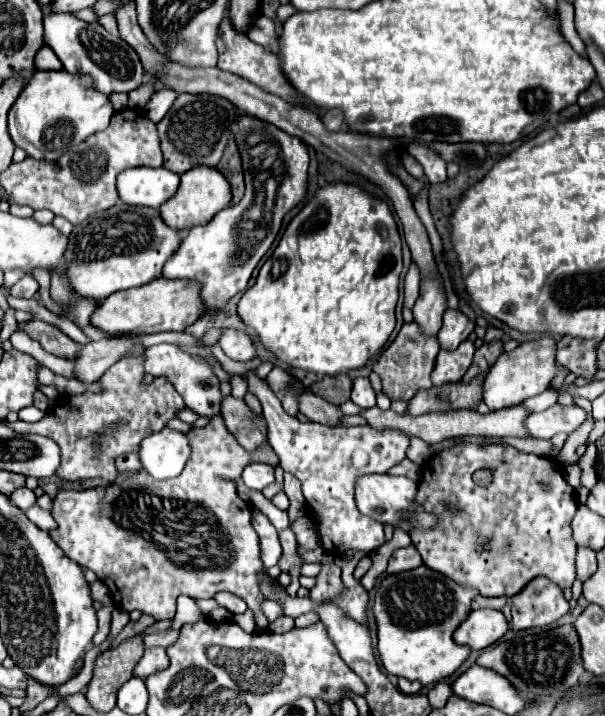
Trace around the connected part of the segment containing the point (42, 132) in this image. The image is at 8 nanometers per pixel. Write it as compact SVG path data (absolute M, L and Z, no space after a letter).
M36 72L8 114L8 132L12 142L36 160L56 162L90 134L108 128L114 108L108 96L92 90L92 80L68 72Z

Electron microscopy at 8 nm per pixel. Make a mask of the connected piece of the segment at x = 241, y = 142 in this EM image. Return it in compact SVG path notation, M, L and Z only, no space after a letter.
M240 116L238 118L238 130L236 130L236 144L238 144L242 164L244 164L244 178L246 178L244 198L240 200L240 204L220 210L208 224L190 228L184 234L178 252L166 262L166 266L162 270L164 278L192 278L192 280L198 280L202 284L202 298L204 298L208 308L222 308L226 304L226 300L230 300L234 294L246 290L248 280L250 280L256 264L260 262L260 258L270 250L272 242L276 240L276 234L282 228L284 216L296 204L300 204L306 198L306 192L308 192L308 164L310 164L310 158L308 158L306 144L300 138L290 136L290 134L278 130L276 126L272 126L268 122L262 122L258 118Z

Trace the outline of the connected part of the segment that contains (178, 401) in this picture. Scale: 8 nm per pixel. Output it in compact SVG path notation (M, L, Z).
M140 356L140 358L122 358L122 360L118 360L114 366L110 366L106 372L104 372L104 376L98 380L100 384L102 384L102 392L100 394L92 394L92 392L84 392L84 394L76 394L76 396L62 396L60 398L60 402L58 404L54 404L54 408L40 420L40 422L34 422L34 424L28 424L28 422L14 422L14 424L10 424L10 422L6 422L6 420L2 420L4 424L8 424L12 430L16 430L16 432L20 432L20 434L42 434L42 436L48 436L50 440L54 440L58 446L60 446L60 454L62 454L62 462L60 462L60 468L56 470L56 476L58 478L62 478L62 480L68 480L68 482L74 482L74 480L86 480L86 478L104 478L106 482L114 482L116 480L116 476L118 476L118 472L116 472L116 466L114 466L114 460L120 456L120 454L126 454L126 452L138 452L138 446L140 446L140 442L146 438L146 436L150 436L152 432L160 432L160 428L164 428L166 426L166 422L170 420L170 418L174 418L174 414L176 414L176 410L180 410L180 408L184 408L184 400L180 398L180 394L172 388L172 384L166 380L166 378L154 378L152 380L152 384L148 384L148 386L142 386L142 378L144 378L144 356Z

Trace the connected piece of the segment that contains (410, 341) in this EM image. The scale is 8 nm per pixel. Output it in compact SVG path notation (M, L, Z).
M416 322L404 324L402 330L398 332L396 340L382 352L382 356L378 358L378 362L374 364L374 372L380 376L382 380L382 392L392 400L402 400L408 402L412 400L412 396L418 390L430 390L432 382L430 382L430 372L434 370L436 364L436 356L440 352L438 340L436 336L426 338L420 334L420 328L416 326Z

